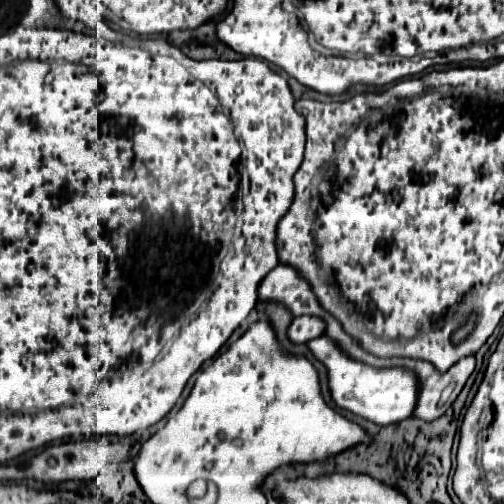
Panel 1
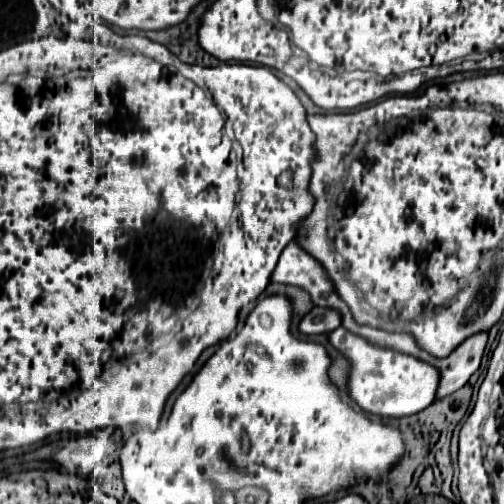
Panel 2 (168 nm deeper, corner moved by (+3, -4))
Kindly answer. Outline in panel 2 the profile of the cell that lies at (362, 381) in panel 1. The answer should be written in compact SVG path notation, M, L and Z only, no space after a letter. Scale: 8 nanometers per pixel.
M342 326L330 334L330 342L352 362L348 388L350 388L350 396L364 412L402 418L402 416L416 414L434 402L440 374L430 364L414 356L400 354L396 350L372 344L366 338L352 334Z

